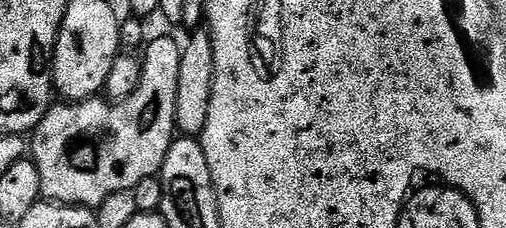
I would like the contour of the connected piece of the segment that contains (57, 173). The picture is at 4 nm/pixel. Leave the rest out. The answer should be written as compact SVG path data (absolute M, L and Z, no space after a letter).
M163 35L146 44L147 56L142 56L143 80L128 97L108 101L92 97L78 101L59 101L47 108L42 121L35 126L29 139L29 155L41 173L41 196L53 203L69 203L98 209L113 193L135 191L146 179L160 174L171 144L177 138L175 102L177 101L177 73L181 69L180 40Z

